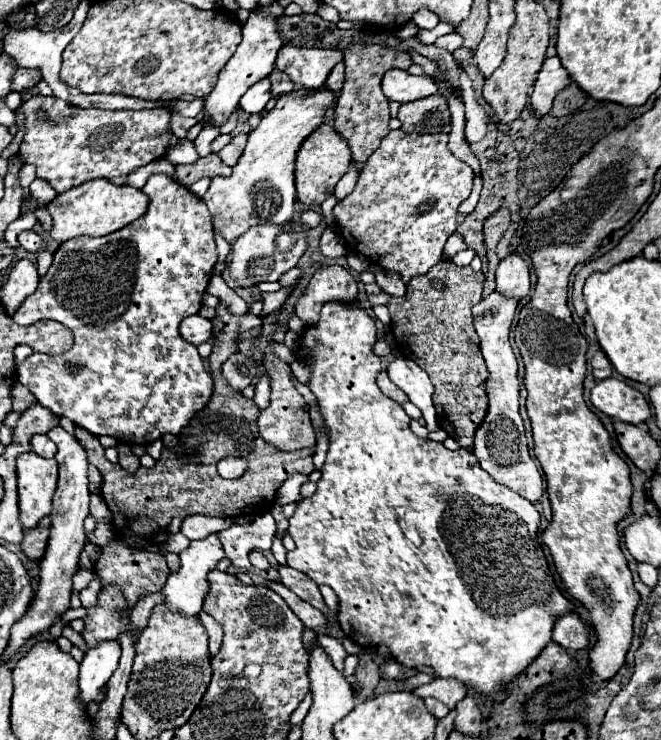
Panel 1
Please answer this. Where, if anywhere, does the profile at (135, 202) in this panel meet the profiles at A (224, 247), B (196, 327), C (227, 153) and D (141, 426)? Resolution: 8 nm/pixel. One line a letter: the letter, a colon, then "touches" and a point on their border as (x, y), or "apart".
A: apart
B: apart
C: apart
D: touches (117, 229)

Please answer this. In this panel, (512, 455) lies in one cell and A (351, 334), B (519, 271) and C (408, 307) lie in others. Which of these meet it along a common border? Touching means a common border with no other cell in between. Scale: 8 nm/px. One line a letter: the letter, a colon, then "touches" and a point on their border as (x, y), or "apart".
A: touches (497, 481)
B: touches (505, 295)
C: touches (486, 369)

